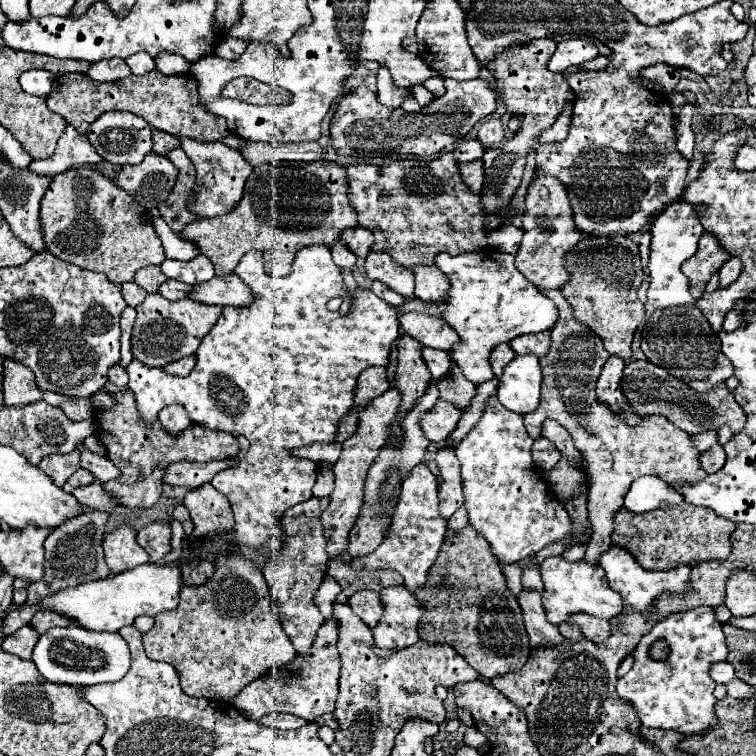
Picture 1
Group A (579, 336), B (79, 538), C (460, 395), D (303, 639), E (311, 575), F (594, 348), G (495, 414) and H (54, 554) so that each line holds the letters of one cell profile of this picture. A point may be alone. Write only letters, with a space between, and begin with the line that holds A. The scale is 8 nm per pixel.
A F
B H
C
D E
G

